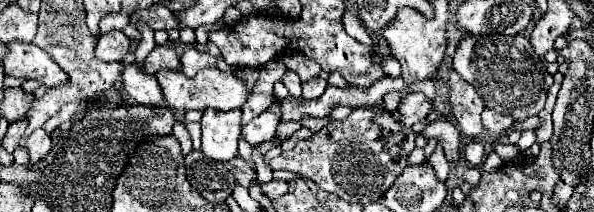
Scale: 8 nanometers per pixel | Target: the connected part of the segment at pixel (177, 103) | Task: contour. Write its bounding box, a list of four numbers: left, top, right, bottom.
[156,69,248,111]

